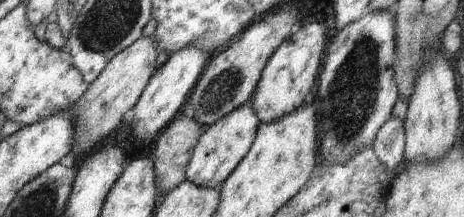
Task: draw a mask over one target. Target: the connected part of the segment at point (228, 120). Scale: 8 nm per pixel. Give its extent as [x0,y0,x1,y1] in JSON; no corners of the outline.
[185,102,260,188]

